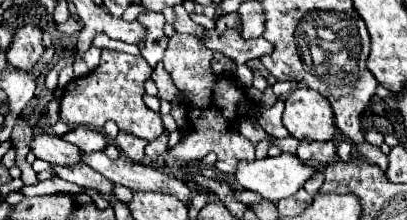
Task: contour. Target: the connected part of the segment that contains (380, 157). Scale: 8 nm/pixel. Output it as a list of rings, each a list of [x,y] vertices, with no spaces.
[[[365,142],[365,144],[357,146],[357,150],[359,150],[359,152],[361,152],[361,154],[363,154],[363,156],[365,156],[369,162],[373,162],[373,164],[379,164],[383,172],[387,170],[387,154],[383,154],[379,146],[373,146],[373,144]]]

